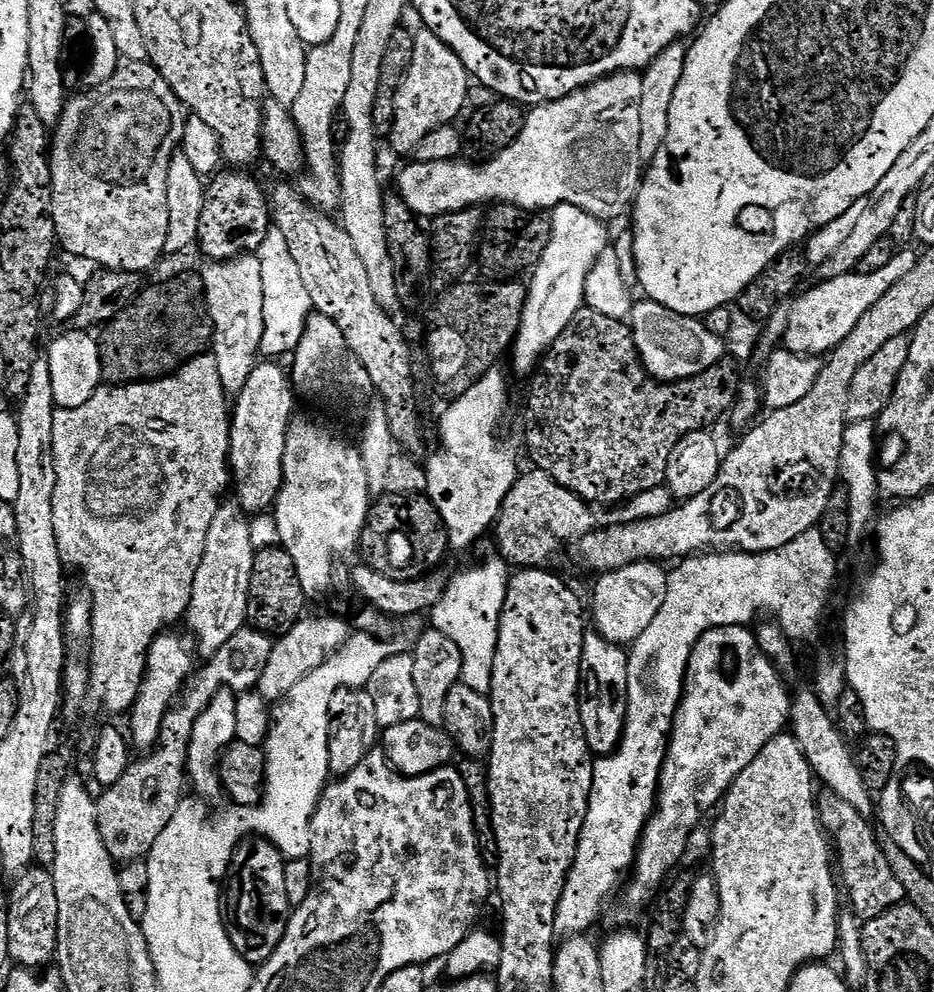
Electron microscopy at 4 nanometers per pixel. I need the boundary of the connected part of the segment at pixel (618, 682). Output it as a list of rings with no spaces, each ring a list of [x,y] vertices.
[[[595,630],[585,631],[580,659],[580,721],[588,750],[593,757],[610,756],[616,751],[624,733],[628,705],[628,652],[619,644],[611,644]]]

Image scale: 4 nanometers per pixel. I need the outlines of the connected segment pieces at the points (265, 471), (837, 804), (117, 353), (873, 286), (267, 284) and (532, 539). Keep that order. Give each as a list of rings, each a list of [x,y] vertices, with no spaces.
[[[276,362],[257,363],[256,369],[246,378],[246,386],[242,386],[240,392],[235,393],[234,403],[230,408],[232,429],[230,430],[230,442],[228,443],[228,462],[230,465],[230,480],[236,484],[235,503],[248,514],[264,514],[273,507],[276,495],[279,492],[279,483],[283,479],[281,474],[282,458],[286,450],[286,434],[288,425],[294,419],[292,413],[292,396],[294,389],[287,371],[279,368]]]
[[[821,791],[818,796],[818,811],[820,813],[820,827],[829,833],[836,832],[834,848],[840,851],[840,860],[835,865],[834,872],[838,877],[842,896],[848,899],[847,907],[853,916],[861,922],[867,922],[878,918],[886,910],[902,903],[904,891],[902,882],[894,878],[894,872],[890,870],[890,864],[886,862],[886,856],[876,834],[872,830],[869,817],[863,816],[850,802],[842,802],[833,792]]]
[[[184,272],[161,284],[145,287],[120,313],[103,325],[98,336],[100,375],[108,386],[160,380],[195,358],[205,355],[212,342],[212,319],[204,301],[204,277]]]
[[[912,250],[897,251],[890,258],[890,263],[882,266],[882,270],[874,270],[874,274],[862,274],[858,270],[848,273],[847,276],[830,278],[816,282],[809,292],[801,291],[791,301],[788,308],[788,321],[784,331],[783,347],[798,356],[814,356],[817,358],[827,357],[838,345],[858,326],[862,314],[899,282],[905,274],[910,274],[916,265],[917,253]]]
[[[274,226],[269,229],[258,255],[262,266],[262,294],[264,295],[262,302],[264,329],[259,355],[264,358],[280,358],[276,356],[284,355],[287,357],[295,353],[308,317],[313,315],[310,294],[306,294],[306,286],[298,274],[298,265],[290,255],[290,246],[286,246],[286,238],[282,238],[282,230]]]
[[[531,470],[517,475],[514,486],[506,494],[504,504],[494,525],[496,544],[500,547],[499,555],[509,565],[517,569],[547,565],[547,560],[563,546],[567,540],[579,541],[588,532],[597,528],[608,528],[615,520],[617,524],[629,524],[635,520],[644,520],[648,516],[661,516],[674,506],[674,497],[667,487],[661,486],[638,494],[615,509],[616,516],[611,516],[608,510],[593,510],[585,501],[570,490],[558,486],[544,472]]]

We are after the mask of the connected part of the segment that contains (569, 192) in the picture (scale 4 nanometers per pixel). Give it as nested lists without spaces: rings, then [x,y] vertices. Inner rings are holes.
[[[639,71],[635,72],[614,72],[610,76],[604,76],[600,80],[595,80],[593,84],[588,84],[584,88],[579,88],[577,92],[572,92],[566,98],[561,100],[552,100],[549,104],[537,104],[524,117],[524,125],[522,126],[522,134],[518,134],[516,141],[512,143],[506,150],[502,150],[497,156],[485,159],[480,163],[467,162],[468,164],[460,164],[459,159],[443,160],[442,162],[411,162],[396,176],[395,191],[406,202],[406,206],[410,206],[410,210],[417,217],[435,218],[446,214],[447,212],[457,212],[458,210],[466,210],[467,208],[475,208],[477,206],[495,205],[497,202],[501,204],[515,204],[518,208],[527,208],[529,210],[551,210],[557,208],[560,204],[569,204],[570,206],[578,206],[578,210],[584,210],[586,214],[590,214],[594,218],[605,222],[616,220],[620,215],[627,213],[632,205],[636,202],[636,195],[640,189],[642,179],[642,161],[638,154],[638,137],[642,131],[642,126],[638,119],[638,109],[642,106],[642,75]]]

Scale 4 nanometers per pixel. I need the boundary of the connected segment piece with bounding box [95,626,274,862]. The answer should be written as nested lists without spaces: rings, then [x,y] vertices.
[[[251,626],[240,628],[238,634],[234,634],[226,646],[222,646],[222,650],[207,657],[201,668],[199,665],[178,703],[169,708],[166,718],[162,718],[162,730],[156,744],[141,755],[144,756],[141,760],[133,759],[122,778],[107,785],[101,791],[104,793],[95,797],[96,826],[113,861],[127,862],[147,857],[154,842],[158,842],[158,834],[166,830],[170,818],[174,818],[174,810],[178,810],[180,801],[185,799],[188,743],[198,714],[219,692],[227,690],[243,694],[253,691],[262,676],[262,670],[266,668],[273,643],[273,637],[266,632],[259,632]]]

